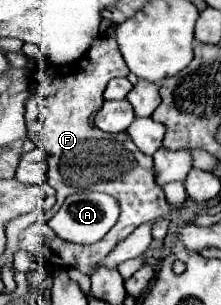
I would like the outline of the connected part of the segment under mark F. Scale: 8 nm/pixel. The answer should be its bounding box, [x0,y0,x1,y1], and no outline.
[20,37,170,273]

